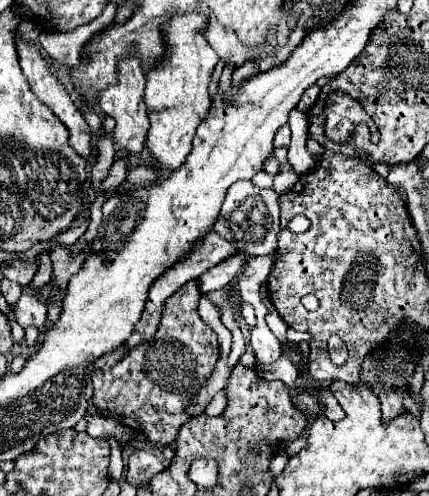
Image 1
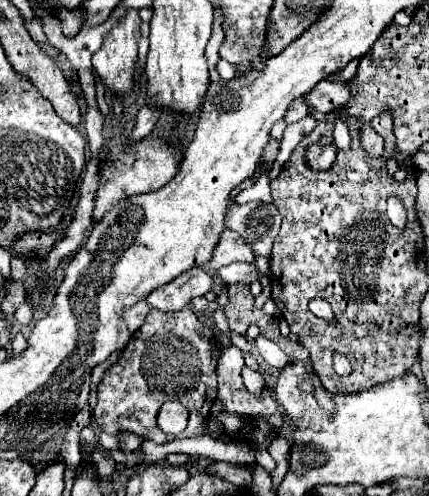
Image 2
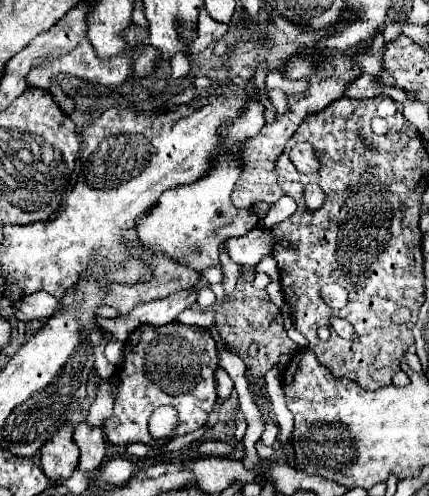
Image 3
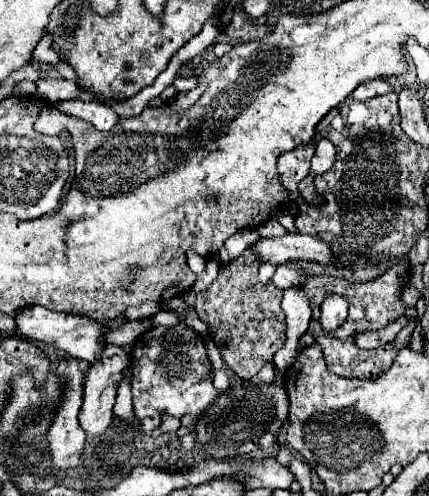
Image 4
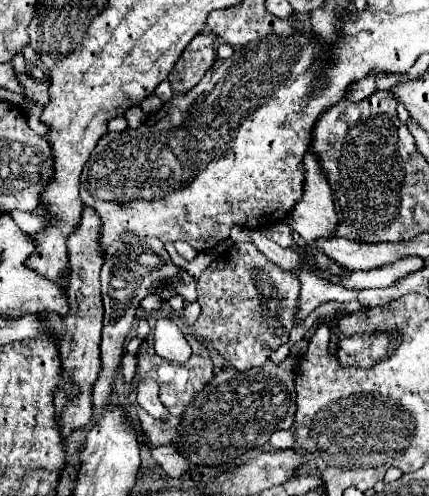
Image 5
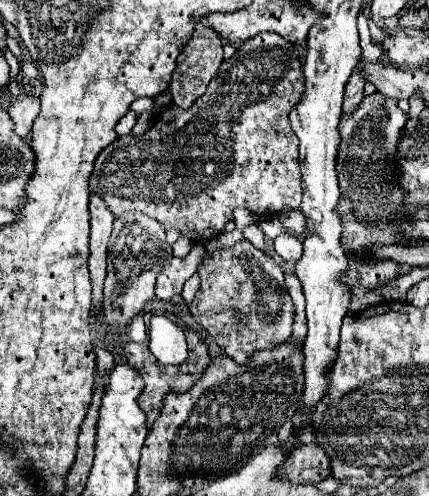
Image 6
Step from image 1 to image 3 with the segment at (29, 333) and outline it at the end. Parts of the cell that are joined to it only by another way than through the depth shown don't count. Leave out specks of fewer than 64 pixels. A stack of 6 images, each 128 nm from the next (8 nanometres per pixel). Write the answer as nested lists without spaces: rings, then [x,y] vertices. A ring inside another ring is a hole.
[[[36,292],[16,302],[14,314],[22,322],[32,322],[32,320],[42,320],[52,316],[58,310],[58,306],[60,306],[58,300],[54,296],[48,296],[48,292]]]

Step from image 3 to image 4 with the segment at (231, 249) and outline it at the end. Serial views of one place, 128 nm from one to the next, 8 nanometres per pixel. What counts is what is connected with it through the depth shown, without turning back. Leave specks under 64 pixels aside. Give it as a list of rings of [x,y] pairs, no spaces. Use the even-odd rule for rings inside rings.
[[[284,234],[278,238],[260,238],[250,246],[260,262],[284,264],[290,260],[312,260],[320,264],[334,264],[332,250],[326,242],[306,234]]]

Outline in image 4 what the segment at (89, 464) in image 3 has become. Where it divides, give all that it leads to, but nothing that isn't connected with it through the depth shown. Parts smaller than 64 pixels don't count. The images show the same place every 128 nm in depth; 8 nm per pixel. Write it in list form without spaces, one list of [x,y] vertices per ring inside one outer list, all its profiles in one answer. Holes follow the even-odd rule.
[[[108,346],[104,348],[100,360],[88,370],[86,382],[84,382],[84,404],[82,410],[78,414],[80,426],[86,432],[86,436],[90,436],[90,442],[98,436],[102,436],[108,426],[112,424],[112,406],[114,406],[114,398],[116,398],[116,388],[122,380],[122,368],[128,366],[128,354],[124,352],[124,348],[120,346]]]

